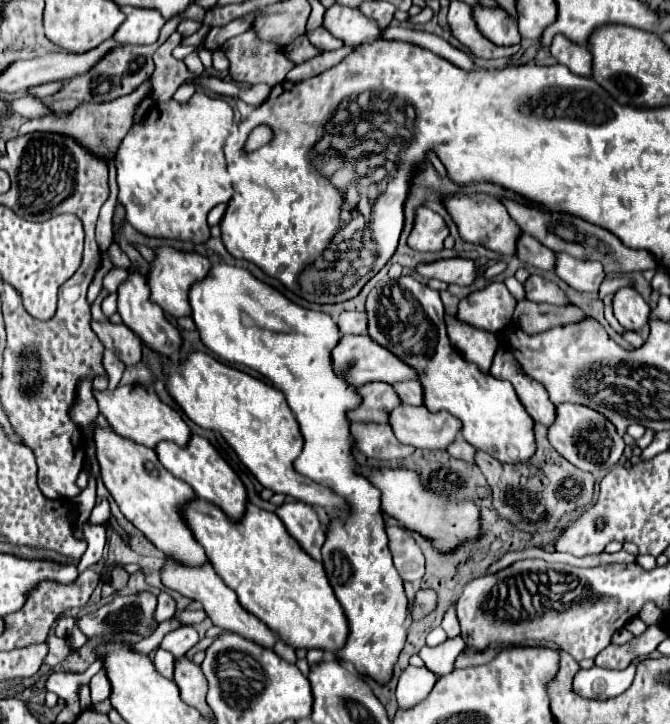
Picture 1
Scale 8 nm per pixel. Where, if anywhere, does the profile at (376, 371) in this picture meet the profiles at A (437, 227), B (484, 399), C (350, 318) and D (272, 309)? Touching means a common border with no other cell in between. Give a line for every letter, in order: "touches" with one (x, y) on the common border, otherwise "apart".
A: apart
B: touches (393, 354)
C: touches (354, 334)
D: touches (334, 369)

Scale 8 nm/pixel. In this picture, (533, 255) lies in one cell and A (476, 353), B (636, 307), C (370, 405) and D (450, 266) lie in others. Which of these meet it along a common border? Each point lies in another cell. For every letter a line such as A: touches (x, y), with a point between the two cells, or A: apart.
A: apart
B: apart
C: apart
D: apart

